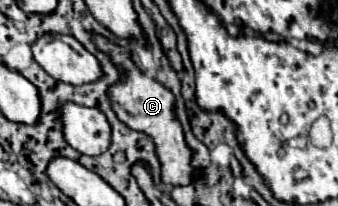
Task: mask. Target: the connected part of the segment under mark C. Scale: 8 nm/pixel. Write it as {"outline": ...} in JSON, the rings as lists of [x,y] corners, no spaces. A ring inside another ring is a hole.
{"outline":[[[96,35],[96,45],[104,51],[110,53],[112,59],[116,59],[116,63],[120,63],[120,67],[124,67],[124,71],[128,71],[128,75],[122,79],[122,83],[114,85],[110,91],[110,99],[112,99],[112,109],[116,111],[118,119],[122,123],[126,123],[128,127],[132,127],[134,131],[142,131],[146,135],[150,135],[156,143],[156,153],[158,159],[162,163],[162,183],[166,185],[192,185],[194,183],[194,167],[192,163],[192,149],[188,147],[186,139],[184,139],[184,129],[176,117],[176,99],[172,95],[170,89],[166,89],[164,85],[160,85],[158,81],[146,77],[128,57],[128,51],[124,51],[124,47],[116,47],[114,43],[110,43],[108,39]]]}

